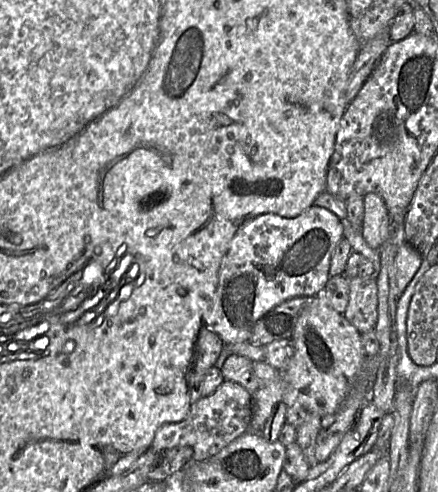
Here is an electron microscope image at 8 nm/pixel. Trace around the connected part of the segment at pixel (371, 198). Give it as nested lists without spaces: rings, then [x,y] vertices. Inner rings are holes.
[[[366,192],[363,198],[362,236],[370,248],[378,249],[389,237],[390,217],[386,205],[376,192]]]

